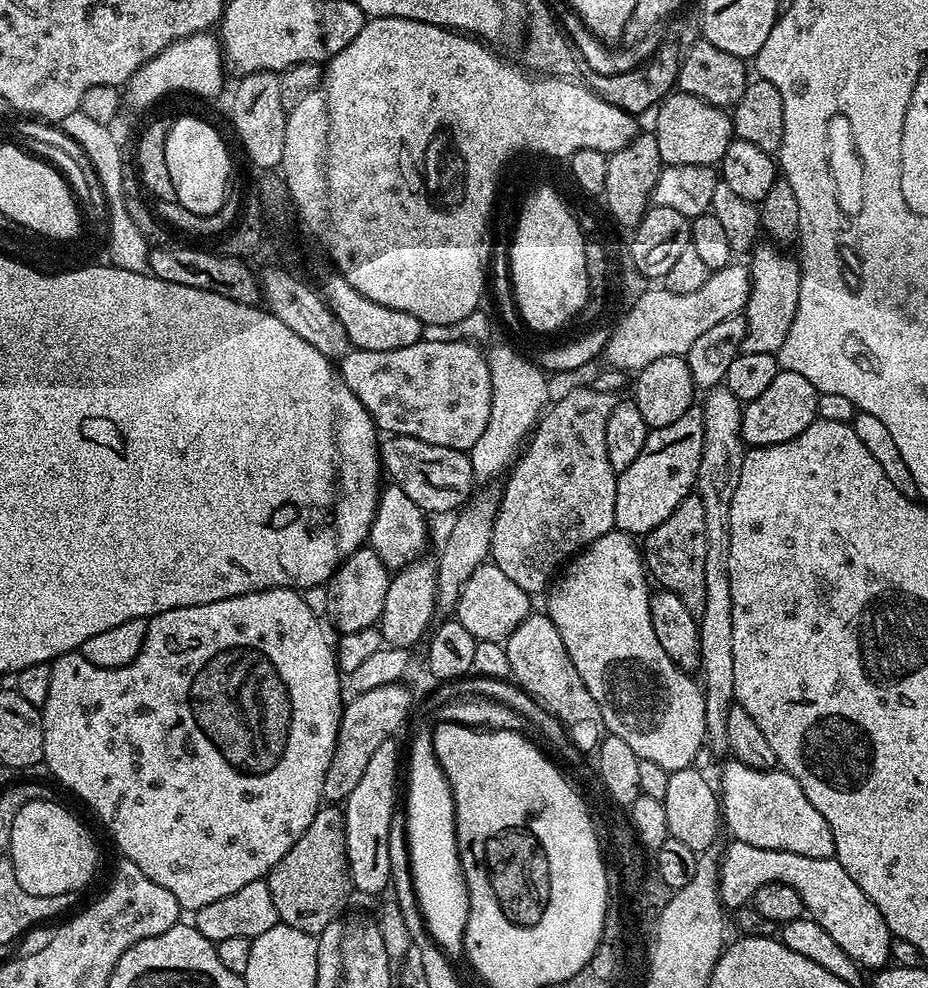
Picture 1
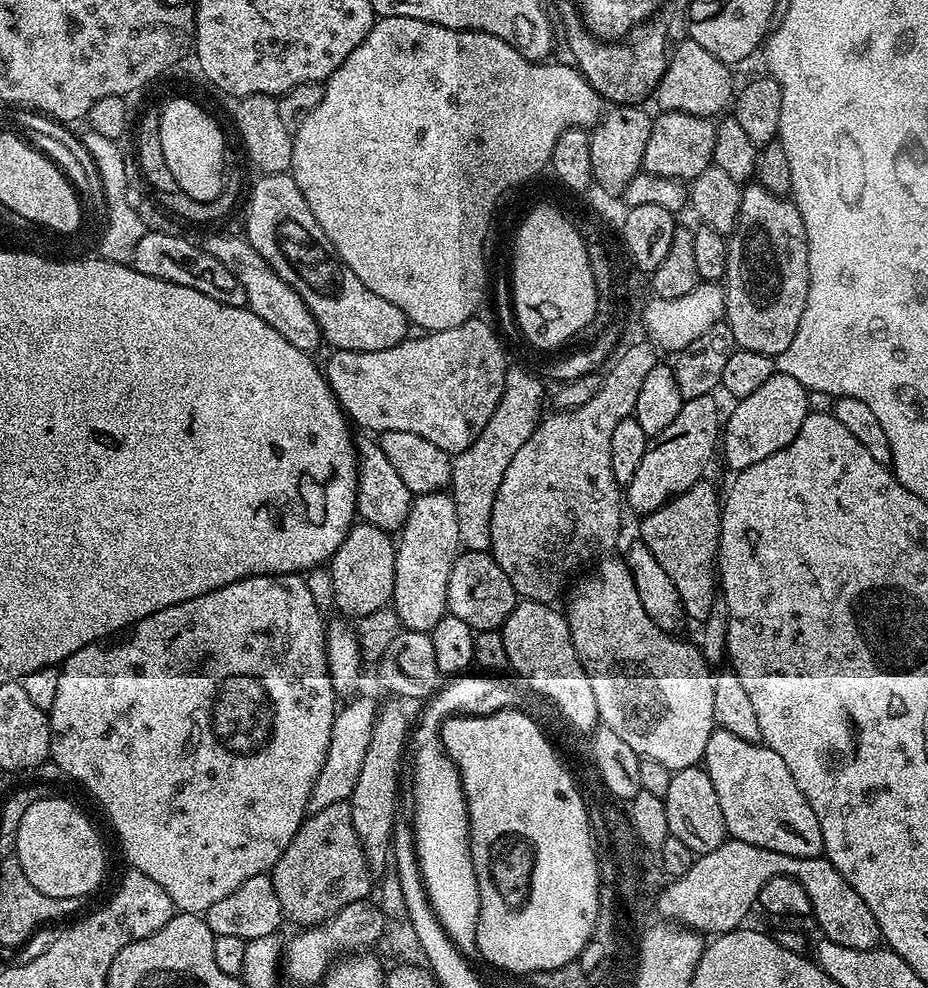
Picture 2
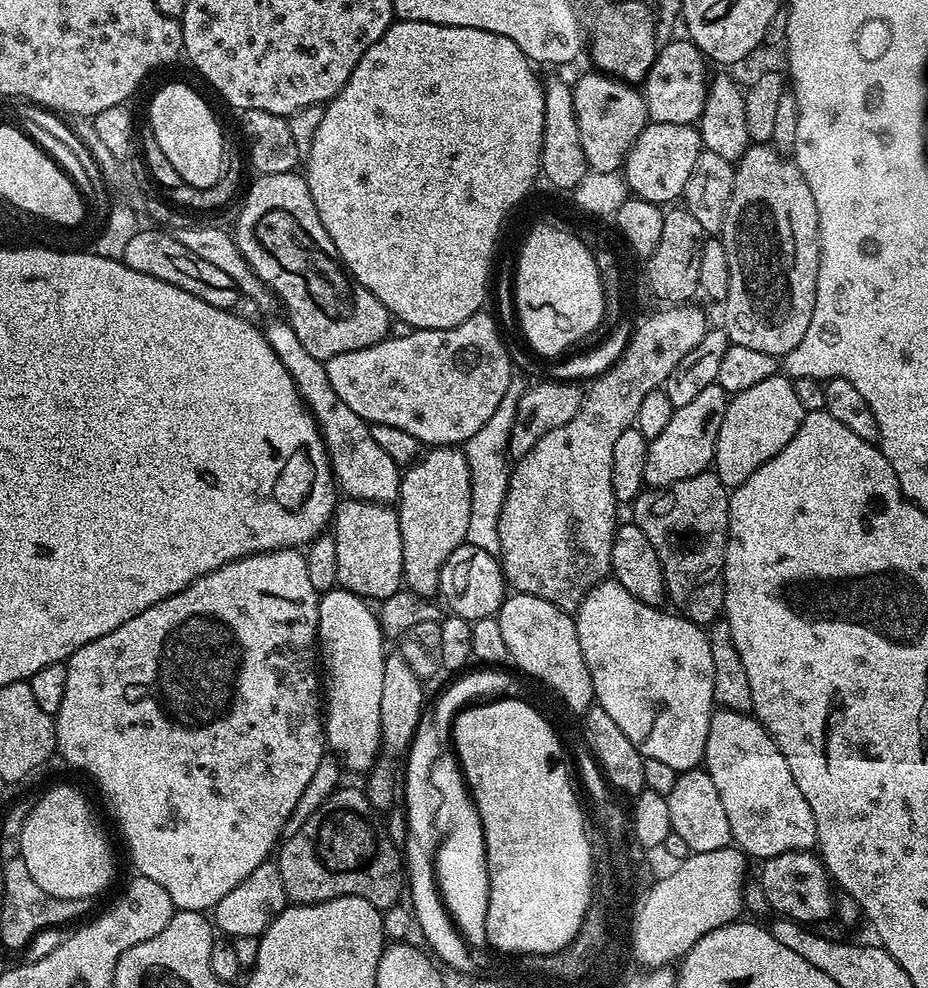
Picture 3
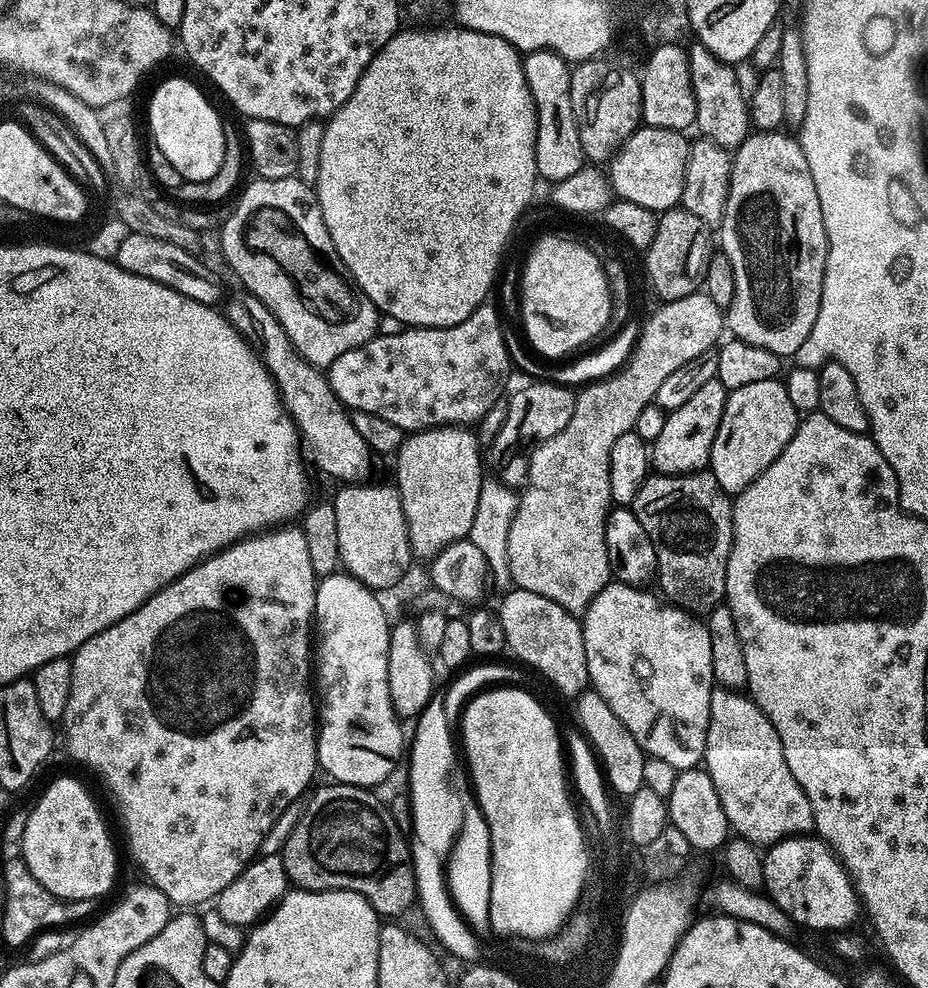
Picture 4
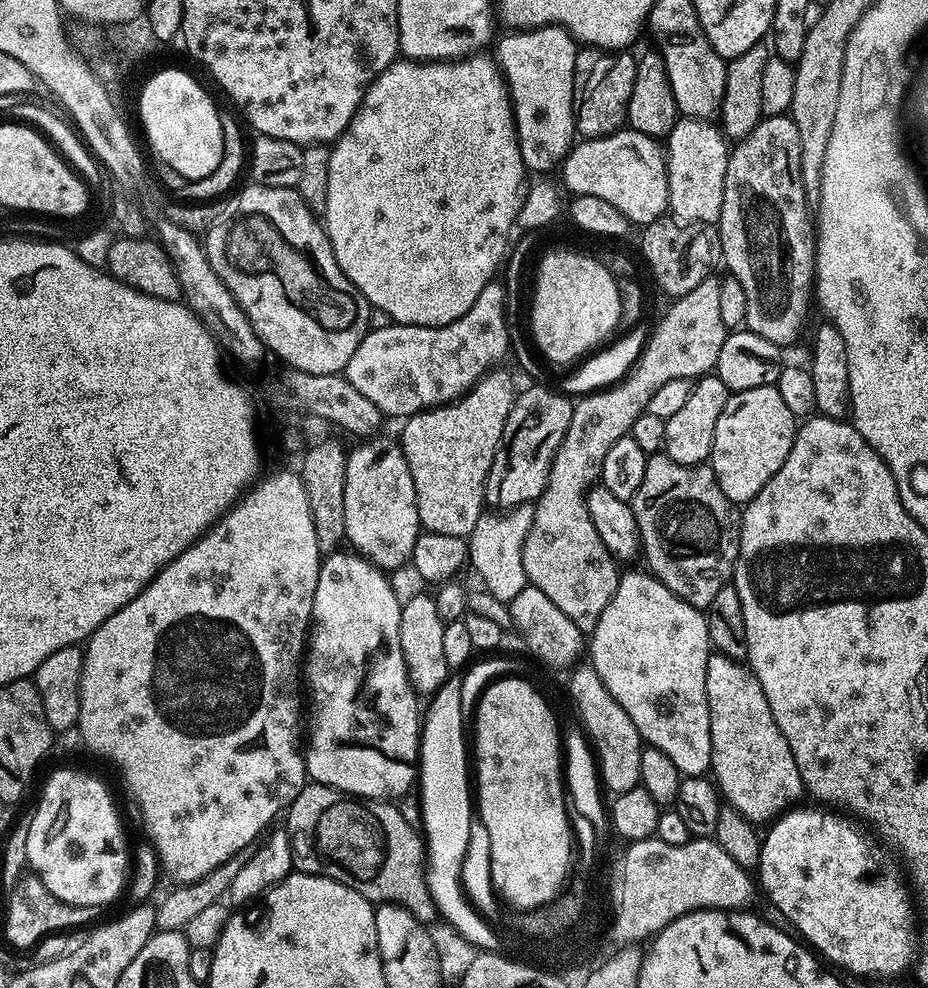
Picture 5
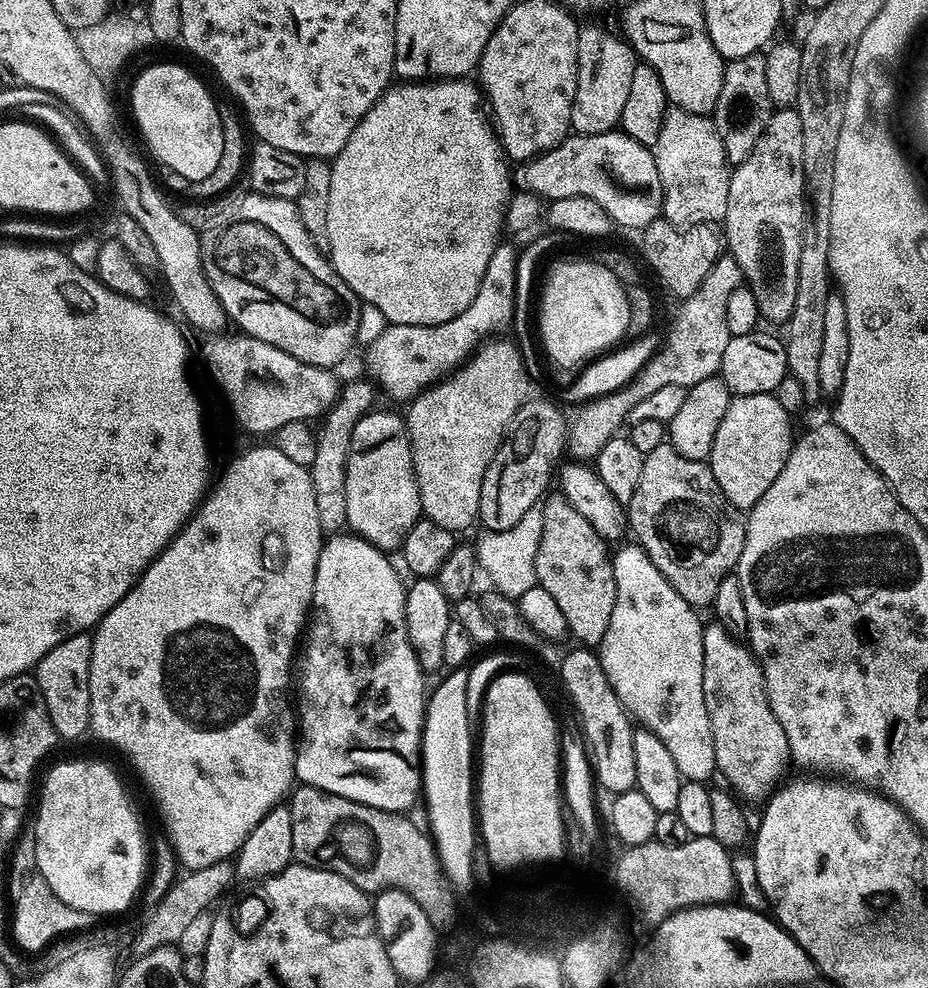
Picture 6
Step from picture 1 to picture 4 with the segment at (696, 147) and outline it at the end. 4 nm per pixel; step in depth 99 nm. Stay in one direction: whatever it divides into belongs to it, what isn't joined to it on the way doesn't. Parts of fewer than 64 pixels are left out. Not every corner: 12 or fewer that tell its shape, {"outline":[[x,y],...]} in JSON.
{"outline":[[641,126],[606,180],[654,213],[682,201],[690,140]]}

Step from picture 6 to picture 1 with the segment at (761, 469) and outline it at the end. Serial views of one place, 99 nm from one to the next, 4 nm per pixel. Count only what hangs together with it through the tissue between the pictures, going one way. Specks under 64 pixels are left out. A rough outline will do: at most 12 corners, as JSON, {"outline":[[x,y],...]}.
{"outline":[[780,371],[743,405],[745,445],[798,438],[818,419],[815,386]]}

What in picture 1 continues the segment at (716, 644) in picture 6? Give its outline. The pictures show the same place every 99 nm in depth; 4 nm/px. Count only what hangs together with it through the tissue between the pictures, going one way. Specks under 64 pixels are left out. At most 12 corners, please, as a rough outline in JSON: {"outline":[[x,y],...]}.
{"outline":[[720,772],[732,840],[835,857],[834,834],[789,772]]}

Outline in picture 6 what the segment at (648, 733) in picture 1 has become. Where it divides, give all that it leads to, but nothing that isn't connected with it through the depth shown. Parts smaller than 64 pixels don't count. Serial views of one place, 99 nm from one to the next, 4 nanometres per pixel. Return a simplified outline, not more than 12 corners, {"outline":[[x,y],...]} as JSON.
{"outline":[[615,549],[606,678],[685,781],[716,772],[701,613]]}

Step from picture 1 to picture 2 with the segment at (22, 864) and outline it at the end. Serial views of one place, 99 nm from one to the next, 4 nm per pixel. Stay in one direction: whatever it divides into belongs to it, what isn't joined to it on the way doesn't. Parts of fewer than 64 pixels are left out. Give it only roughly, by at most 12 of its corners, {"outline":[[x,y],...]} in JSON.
{"outline":[[56,794],[22,814],[30,886],[80,900],[104,880],[95,826]]}

